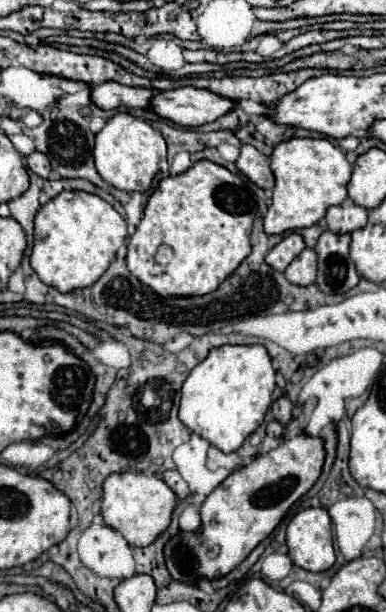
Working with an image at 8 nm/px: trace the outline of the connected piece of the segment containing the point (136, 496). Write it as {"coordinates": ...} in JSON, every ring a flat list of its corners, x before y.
{"coordinates":[[112,473,104,481,104,495,102,495,102,517,108,525,118,529,132,547,148,547,152,545,158,535,162,535,170,523,172,513,178,503,176,493,166,485,166,481,158,479,156,475,144,473]]}

